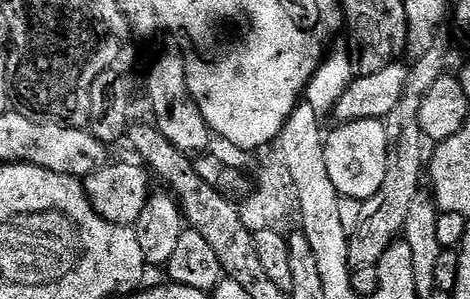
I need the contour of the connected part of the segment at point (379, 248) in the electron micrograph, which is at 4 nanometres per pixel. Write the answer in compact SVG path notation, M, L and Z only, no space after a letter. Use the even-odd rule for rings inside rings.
M438 40L438 48L428 50L424 58L413 61L410 81L408 86L404 86L400 102L392 114L384 117L388 134L388 166L384 174L384 186L380 186L372 198L362 201L360 226L349 233L348 258L351 269L373 268L380 262L384 252L402 236L402 228L408 222L408 210L412 210L412 202L416 202L420 194L421 188L418 187L424 184L424 137L420 130L420 108L424 106L424 98L428 98L428 90L432 90L434 83L447 75L442 69L442 56L446 56L446 44Z

